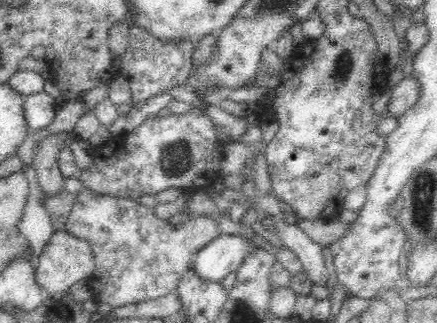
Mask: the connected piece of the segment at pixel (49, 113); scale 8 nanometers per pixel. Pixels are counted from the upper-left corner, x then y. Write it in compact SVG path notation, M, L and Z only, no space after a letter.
M41 91L25 98L24 119L31 131L38 131L53 121L59 108L59 101Z

